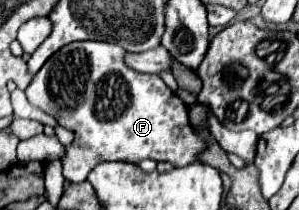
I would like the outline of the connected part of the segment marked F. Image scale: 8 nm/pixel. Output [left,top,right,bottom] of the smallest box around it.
[25,42,209,182]

